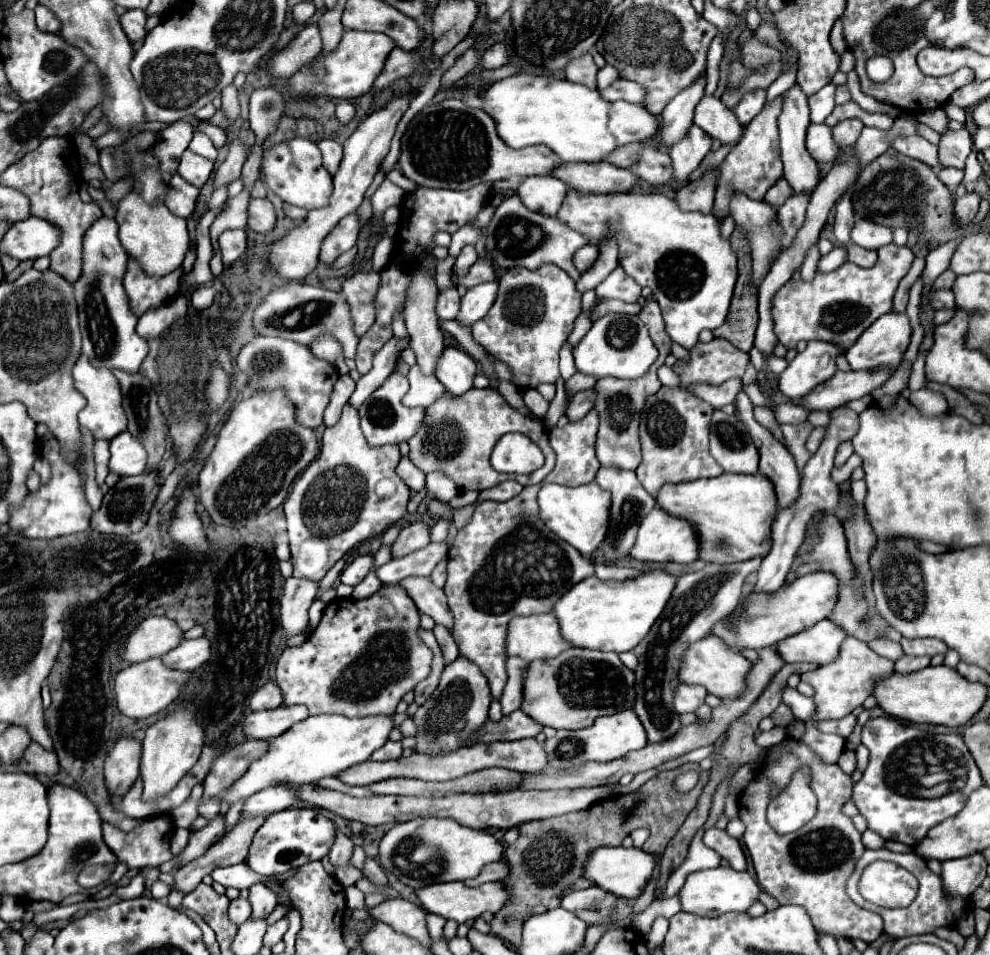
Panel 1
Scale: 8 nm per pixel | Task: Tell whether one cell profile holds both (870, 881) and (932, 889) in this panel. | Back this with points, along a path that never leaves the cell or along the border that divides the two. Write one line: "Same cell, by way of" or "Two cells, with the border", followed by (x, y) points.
Two cells, with the border (908, 906), (918, 894), (919, 883), (913, 873), (910, 873), (901, 866)

